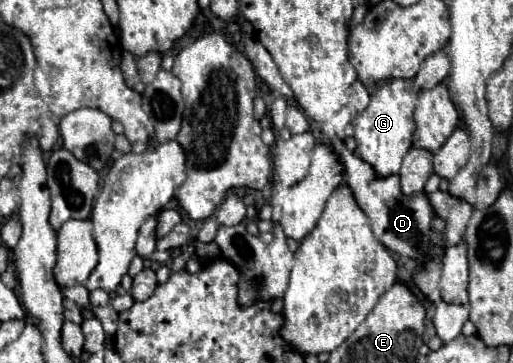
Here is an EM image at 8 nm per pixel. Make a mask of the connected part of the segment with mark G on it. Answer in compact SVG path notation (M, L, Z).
M391 79L371 95L371 103L357 119L357 157L367 161L381 177L399 173L401 159L411 149L415 133L413 107L411 81Z

